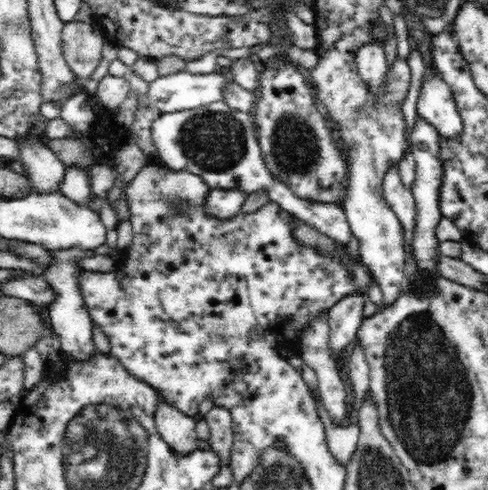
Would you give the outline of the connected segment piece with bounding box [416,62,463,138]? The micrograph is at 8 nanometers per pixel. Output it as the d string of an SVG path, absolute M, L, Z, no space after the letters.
M428 62L428 68L421 84L421 89L416 101L417 116L421 116L428 124L431 124L438 130L441 137L456 137L463 129L461 118L457 112L455 103L453 102L453 94L450 85L440 77L440 73L436 70L434 64Z

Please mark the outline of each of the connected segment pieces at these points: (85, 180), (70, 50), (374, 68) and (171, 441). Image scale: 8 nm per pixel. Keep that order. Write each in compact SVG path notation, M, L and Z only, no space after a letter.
M76 165L66 167L59 190L64 196L74 200L78 207L92 207L92 187L88 167L76 167Z
M82 22L64 23L61 47L66 64L78 78L91 78L102 58L102 30Z
M378 41L366 43L355 50L355 63L360 77L368 79L369 89L374 92L386 76L386 57L384 48Z
M160 398L155 413L155 426L162 440L168 443L173 454L188 457L188 454L198 449L198 435L196 435L196 419L163 402Z

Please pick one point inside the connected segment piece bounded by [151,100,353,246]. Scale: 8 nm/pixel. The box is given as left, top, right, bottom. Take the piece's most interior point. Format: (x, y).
(219, 144)

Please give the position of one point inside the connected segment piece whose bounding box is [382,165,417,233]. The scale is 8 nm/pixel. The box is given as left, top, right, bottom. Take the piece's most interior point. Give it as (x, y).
(398, 197)

